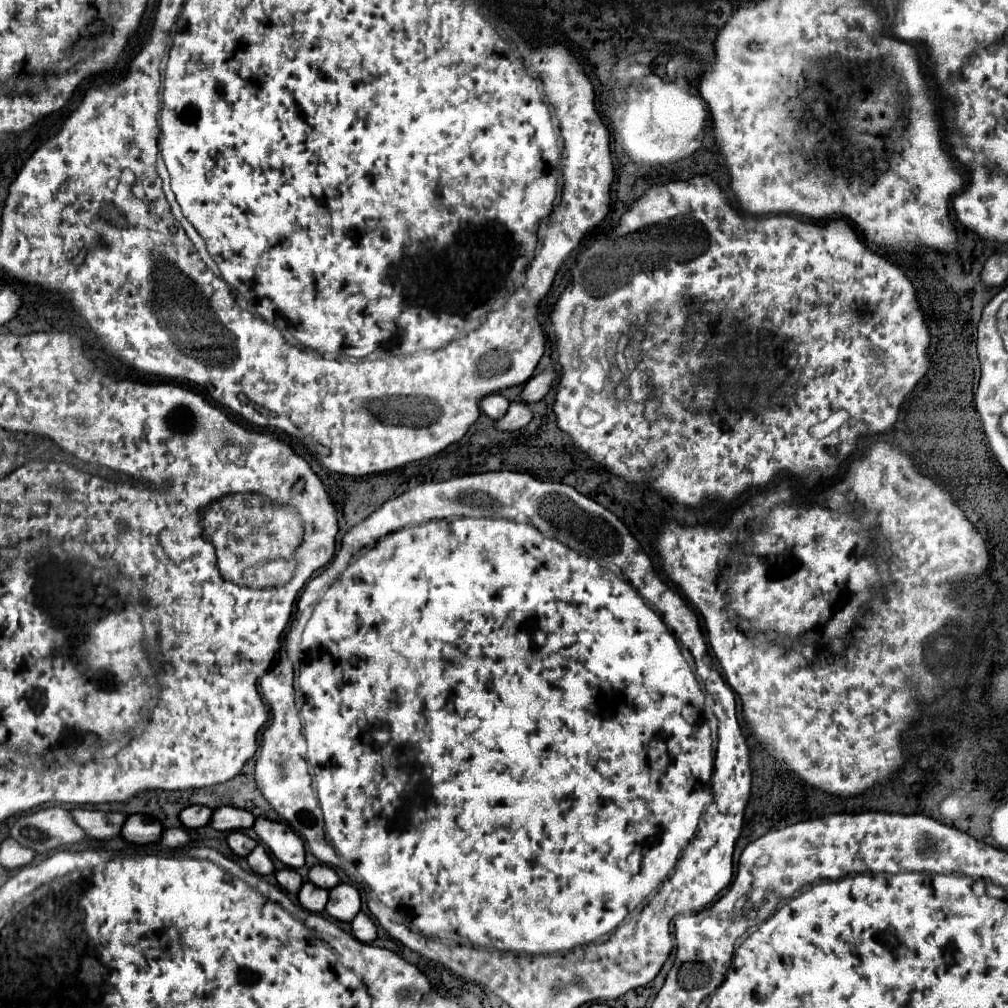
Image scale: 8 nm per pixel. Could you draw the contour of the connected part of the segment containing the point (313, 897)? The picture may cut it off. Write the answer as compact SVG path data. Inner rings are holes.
M305 882L303 888L299 890L297 898L299 898L299 904L305 910L309 910L309 912L323 912L325 904L327 904L327 898L329 898L329 892L323 890L323 888L313 886L311 882Z

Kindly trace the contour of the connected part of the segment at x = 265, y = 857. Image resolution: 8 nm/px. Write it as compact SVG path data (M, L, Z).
M257 846L249 856L247 856L247 862L251 866L251 870L259 876L267 876L267 874L273 874L275 872L275 866L269 858L269 854L265 852L263 846Z

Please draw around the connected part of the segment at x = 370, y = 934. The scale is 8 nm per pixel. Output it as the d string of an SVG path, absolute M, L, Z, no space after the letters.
M359 912L359 914L355 916L355 920L351 922L351 928L353 928L353 934L355 934L361 942L373 942L373 940L377 938L377 926L375 926L373 920L371 920L367 914L363 914L363 912Z

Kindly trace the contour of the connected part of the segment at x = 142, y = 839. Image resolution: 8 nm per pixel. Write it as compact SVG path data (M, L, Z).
M131 814L121 830L121 836L133 844L153 844L159 842L163 826L155 820L147 820L145 814Z

